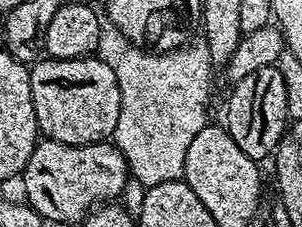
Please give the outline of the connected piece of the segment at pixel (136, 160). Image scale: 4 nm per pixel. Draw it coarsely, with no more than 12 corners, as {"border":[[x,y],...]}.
{"border":[[204,38],[113,63],[112,142],[145,188],[180,180],[208,124]]}

